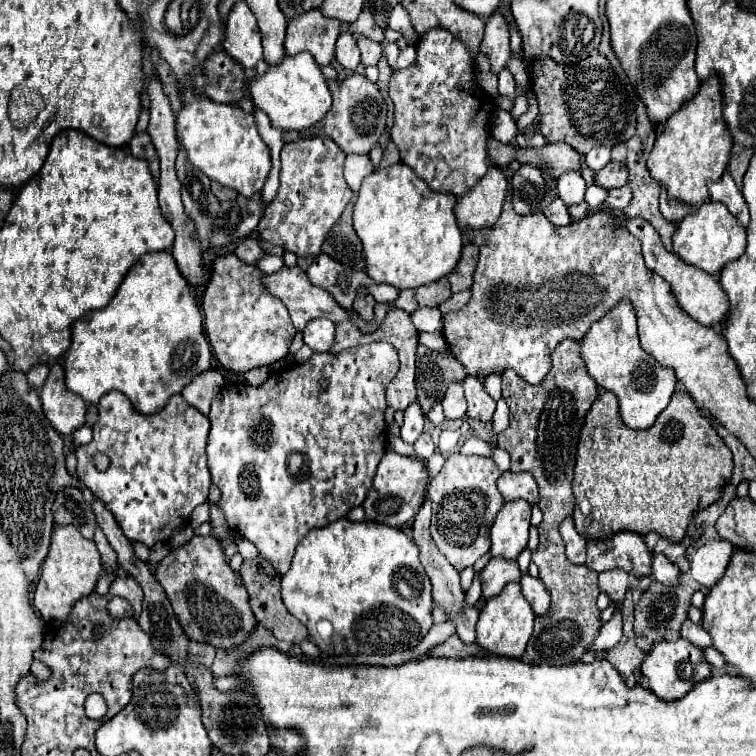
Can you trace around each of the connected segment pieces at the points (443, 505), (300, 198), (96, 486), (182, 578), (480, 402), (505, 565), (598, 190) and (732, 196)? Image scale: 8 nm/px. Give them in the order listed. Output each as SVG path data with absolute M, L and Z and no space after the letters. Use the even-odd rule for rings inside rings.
M450 454L442 470L430 480L428 498L432 500L432 538L438 550L448 562L462 572L472 566L490 550L490 528L498 510L504 504L502 494L496 488L496 478L502 472L496 468L492 458Z
M326 136L286 144L282 148L278 194L268 204L264 218L256 228L260 240L266 240L302 258L318 256L330 228L340 220L344 208L356 200L354 192L344 180L344 160L344 150L340 150L340 146Z
M108 392L98 404L98 412L98 422L92 426L92 442L76 450L78 478L84 482L86 488L92 490L96 500L100 500L112 512L126 538L142 542L148 548L152 548L156 542L168 542L172 530L186 526L192 510L208 500L212 484L206 466L206 442L210 432L210 420L202 412L186 404L186 400L180 394L176 394L160 414L144 416L134 410L130 400L122 392ZM94 452L104 452L110 458L110 468L106 472L100 472L94 466Z
M194 536L184 546L170 550L154 570L164 592L190 640L202 640L216 648L232 648L248 638L256 628L256 618L248 606L242 578L234 574L214 536Z
M468 376L462 382L462 386L468 400L468 416L482 422L490 422L496 410L496 402L488 396L488 392L484 390L484 384L476 376Z
M490 560L482 570L482 596L496 598L508 582L520 580L520 568L516 560Z
M590 184L586 188L586 202L592 210L600 210L600 202L604 202L604 198L606 198L606 190L602 190L602 186Z
M724 172L718 182L710 182L708 190L710 190L710 200L722 202L742 226L748 226L746 200L742 198L742 192L738 190L738 186L734 184L734 180L732 180L732 176L728 172Z

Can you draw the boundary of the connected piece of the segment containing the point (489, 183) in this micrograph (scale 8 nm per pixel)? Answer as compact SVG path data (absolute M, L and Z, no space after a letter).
M502 168L488 170L488 174L472 188L472 192L458 198L456 220L462 228L482 230L494 226L500 218L502 204L506 198L508 178Z

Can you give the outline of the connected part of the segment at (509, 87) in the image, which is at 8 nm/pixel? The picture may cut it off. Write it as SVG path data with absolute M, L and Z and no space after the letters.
M504 66L504 70L498 74L498 90L500 90L500 94L502 96L510 96L514 100L514 86L516 86L514 76L512 76L510 68Z

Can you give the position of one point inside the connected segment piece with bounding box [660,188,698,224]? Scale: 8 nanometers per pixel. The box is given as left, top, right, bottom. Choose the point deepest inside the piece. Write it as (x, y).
(672, 210)

